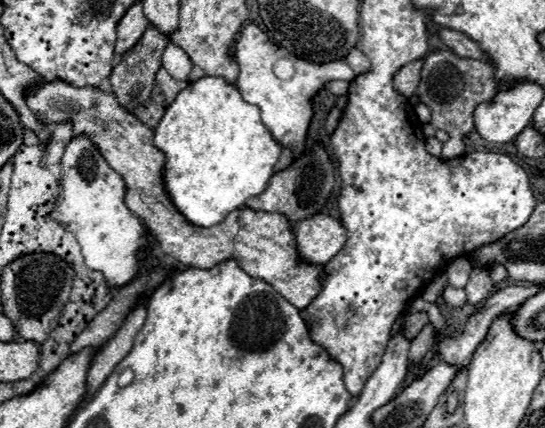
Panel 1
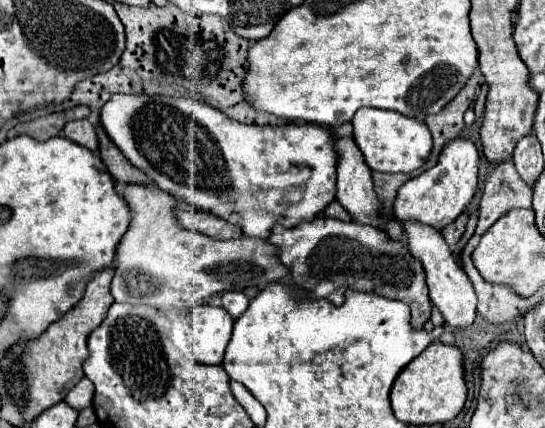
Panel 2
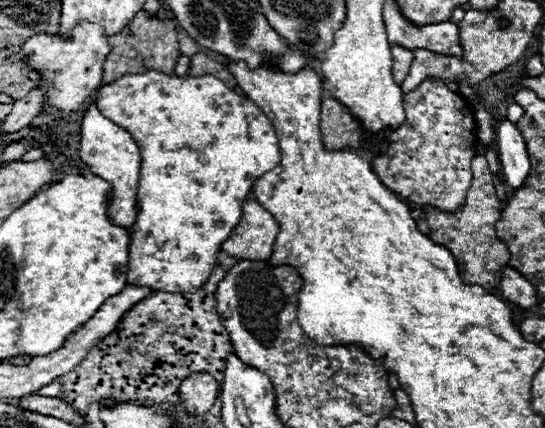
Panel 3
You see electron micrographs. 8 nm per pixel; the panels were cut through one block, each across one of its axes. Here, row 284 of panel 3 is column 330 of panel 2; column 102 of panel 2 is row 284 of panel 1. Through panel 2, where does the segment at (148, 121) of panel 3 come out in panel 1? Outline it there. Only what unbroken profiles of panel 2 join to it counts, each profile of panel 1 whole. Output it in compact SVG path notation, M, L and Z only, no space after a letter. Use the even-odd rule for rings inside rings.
M74 138L66 146L60 170L58 198L50 218L64 224L78 238L88 270L102 272L108 288L126 286L140 270L138 250L146 246L146 228L124 202L126 184L122 176L110 170L88 138Z

